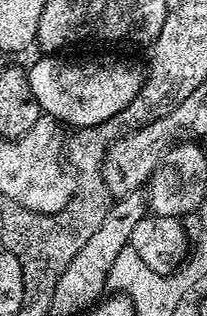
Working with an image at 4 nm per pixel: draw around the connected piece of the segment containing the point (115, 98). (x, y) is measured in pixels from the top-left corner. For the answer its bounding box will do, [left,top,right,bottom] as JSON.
[28,56,143,128]

